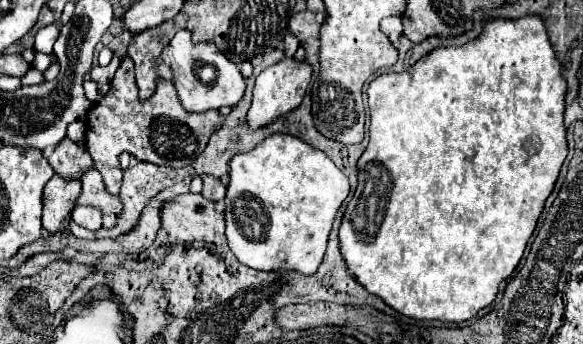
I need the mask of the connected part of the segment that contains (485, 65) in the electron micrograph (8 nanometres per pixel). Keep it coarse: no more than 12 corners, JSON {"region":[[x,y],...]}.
{"region":[[539,17],[369,85],[349,275],[461,323],[567,157]]}

